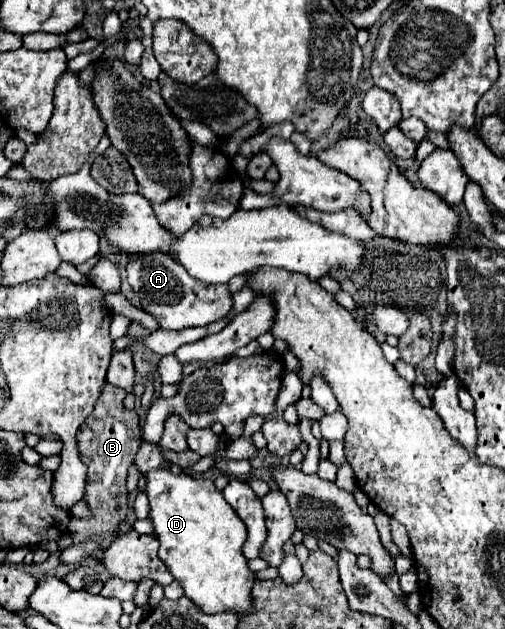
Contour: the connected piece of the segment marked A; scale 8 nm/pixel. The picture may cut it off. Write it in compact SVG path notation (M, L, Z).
M149 254L127 264L129 284L141 300L141 308L157 318L161 330L183 330L193 326L207 326L221 320L231 308L231 294L225 286L209 286L191 278L181 264L163 254Z

